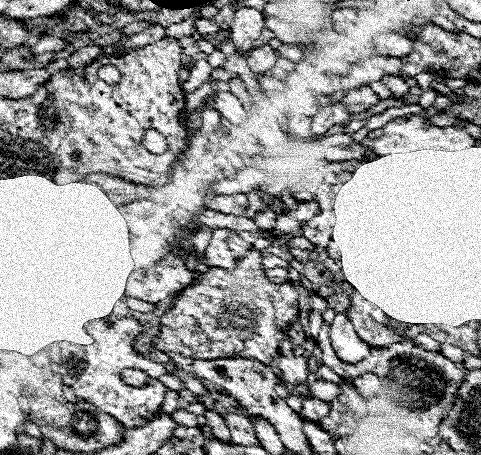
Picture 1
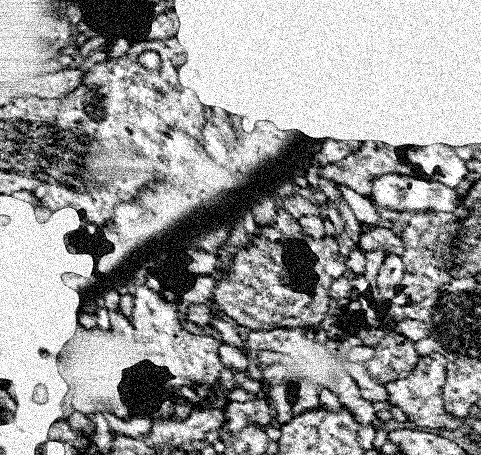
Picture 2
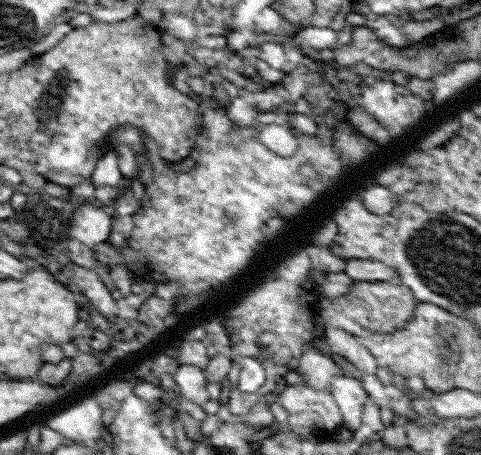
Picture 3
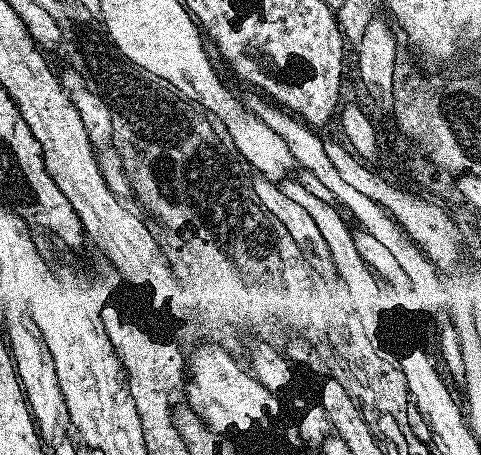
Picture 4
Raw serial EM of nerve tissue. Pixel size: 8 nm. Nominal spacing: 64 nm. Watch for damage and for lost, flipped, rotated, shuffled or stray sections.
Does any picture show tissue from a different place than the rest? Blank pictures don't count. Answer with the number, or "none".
4

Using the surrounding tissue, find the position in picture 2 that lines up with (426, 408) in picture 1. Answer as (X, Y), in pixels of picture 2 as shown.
(480, 350)

